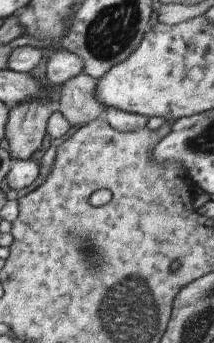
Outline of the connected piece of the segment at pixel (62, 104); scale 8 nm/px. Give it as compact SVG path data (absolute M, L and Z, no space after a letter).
M81 73L61 85L57 111L73 126L95 120L107 109L94 98L97 79Z

